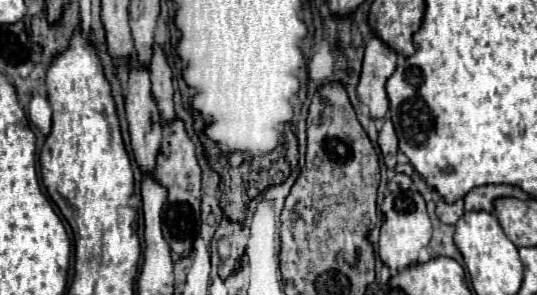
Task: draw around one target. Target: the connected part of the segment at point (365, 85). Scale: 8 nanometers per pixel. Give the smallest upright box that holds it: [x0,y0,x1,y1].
[358,37,396,119]

